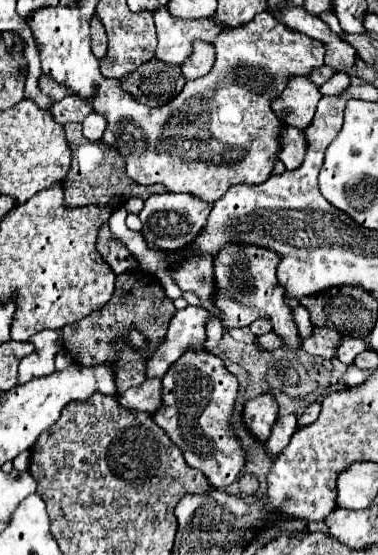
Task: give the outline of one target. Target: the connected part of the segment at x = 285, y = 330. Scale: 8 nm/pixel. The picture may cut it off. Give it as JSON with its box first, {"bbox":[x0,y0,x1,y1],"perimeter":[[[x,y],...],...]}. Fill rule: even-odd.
{"bbox":[214,243,298,345],"perimeter":[[[228,243],[214,255],[214,307],[220,309],[222,327],[230,331],[234,327],[248,327],[252,321],[266,317],[276,327],[276,333],[284,337],[286,345],[298,345],[298,329],[294,323],[292,307],[284,303],[284,287],[276,283],[276,267],[280,255],[266,247],[240,247],[240,243]]]}

